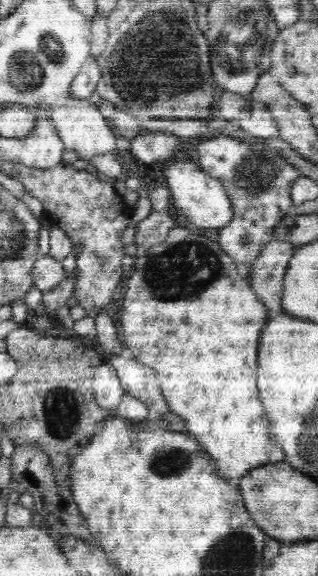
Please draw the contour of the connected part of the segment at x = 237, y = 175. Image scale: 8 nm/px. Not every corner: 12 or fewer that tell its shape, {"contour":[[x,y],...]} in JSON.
{"contour":[[193,144],[233,208],[216,242],[245,270],[293,206],[299,170],[266,145]]}

